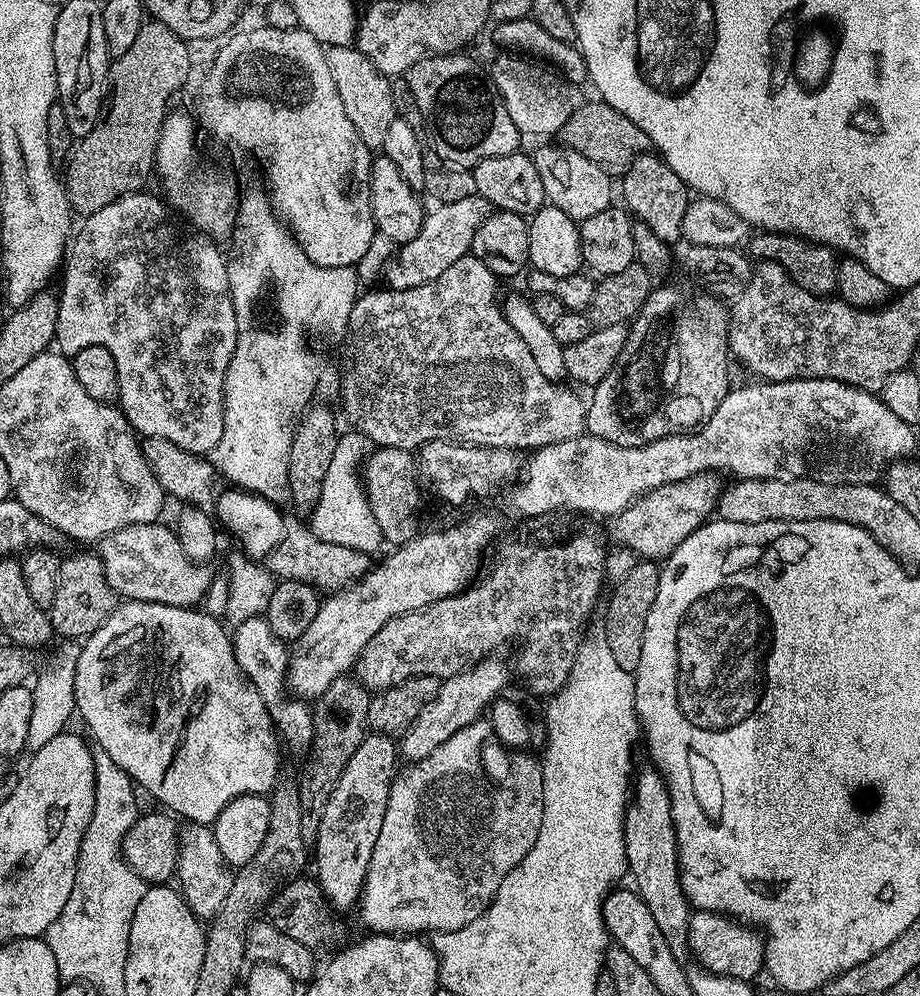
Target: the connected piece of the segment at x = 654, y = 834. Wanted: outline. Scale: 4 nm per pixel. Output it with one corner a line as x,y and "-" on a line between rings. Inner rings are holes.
651,771
644,772
641,776
639,773
635,777
634,791
631,793
630,803
624,815
628,872
636,875
635,891
650,908
650,913
654,914
655,921
658,922
658,927
674,954
684,962
690,956
688,931
694,909
689,904
680,881
680,859
668,783
659,771

